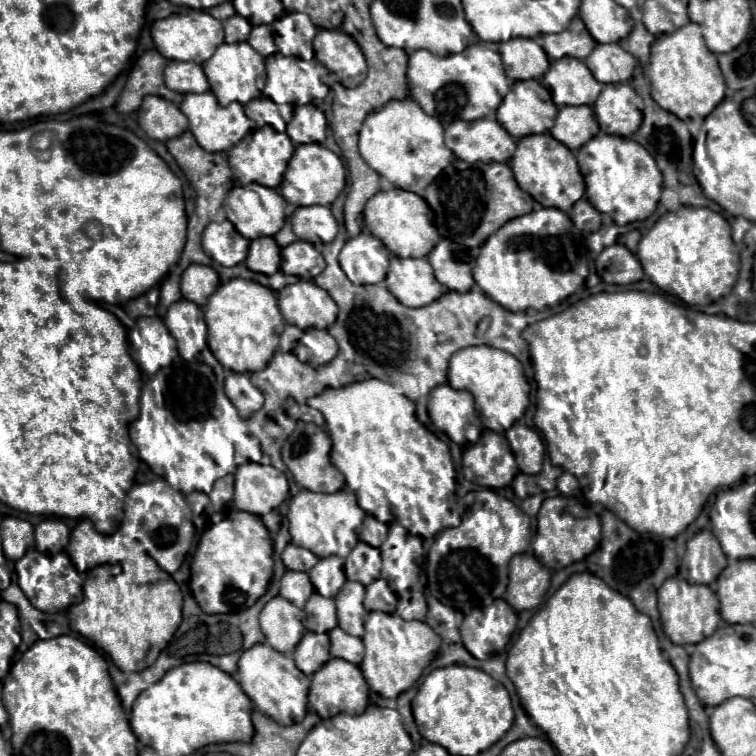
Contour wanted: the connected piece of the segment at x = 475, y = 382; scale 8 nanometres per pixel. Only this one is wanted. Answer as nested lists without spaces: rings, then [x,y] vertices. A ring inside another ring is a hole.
[[[475,345],[457,351],[449,361],[449,385],[455,389],[467,389],[475,395],[475,409],[479,411],[481,423],[485,427],[493,427],[493,419],[507,431],[517,419],[523,417],[529,405],[531,385],[523,373],[521,363],[507,351],[489,347],[489,345]]]

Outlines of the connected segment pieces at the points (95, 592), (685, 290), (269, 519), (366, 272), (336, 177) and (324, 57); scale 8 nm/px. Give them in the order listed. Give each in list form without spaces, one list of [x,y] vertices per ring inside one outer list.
[[[143,555],[139,563],[125,565],[121,575],[111,575],[109,571],[109,565],[89,571],[83,601],[67,609],[69,625],[111,655],[121,671],[143,671],[155,663],[182,622],[181,589],[149,555]]]
[[[681,207],[659,217],[651,231],[639,241],[637,257],[649,279],[665,293],[679,297],[687,305],[707,305],[731,293],[739,273],[739,251],[731,239],[729,223],[707,207]]]
[[[276,510],[267,513],[267,515],[263,515],[261,519],[263,519],[265,527],[269,529],[269,531],[271,531],[273,535],[275,535],[275,533],[279,531],[279,523],[281,523],[281,515],[279,515],[279,513],[277,513]]]
[[[359,233],[343,245],[339,265],[355,285],[381,283],[387,275],[389,251],[373,235]]]
[[[309,143],[309,145],[297,145],[287,171],[283,175],[283,183],[279,185],[279,193],[285,197],[287,203],[293,205],[331,205],[337,195],[345,187],[345,167],[343,161],[329,149],[325,149],[321,143]]]
[[[321,29],[313,39],[313,49],[315,59],[337,74],[347,88],[357,87],[367,75],[367,63],[359,45],[341,31]]]

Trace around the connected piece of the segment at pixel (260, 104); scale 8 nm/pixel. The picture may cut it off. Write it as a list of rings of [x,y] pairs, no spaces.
[[[259,97],[259,99],[253,99],[251,103],[247,103],[245,115],[249,119],[253,119],[259,127],[269,125],[275,131],[285,131],[285,121],[281,119],[281,115],[277,111],[277,103],[273,103],[269,97]]]

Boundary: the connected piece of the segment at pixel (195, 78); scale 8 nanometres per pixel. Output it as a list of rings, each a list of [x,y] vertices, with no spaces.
[[[167,63],[165,83],[177,93],[205,93],[207,77],[203,75],[201,65],[197,63]]]

